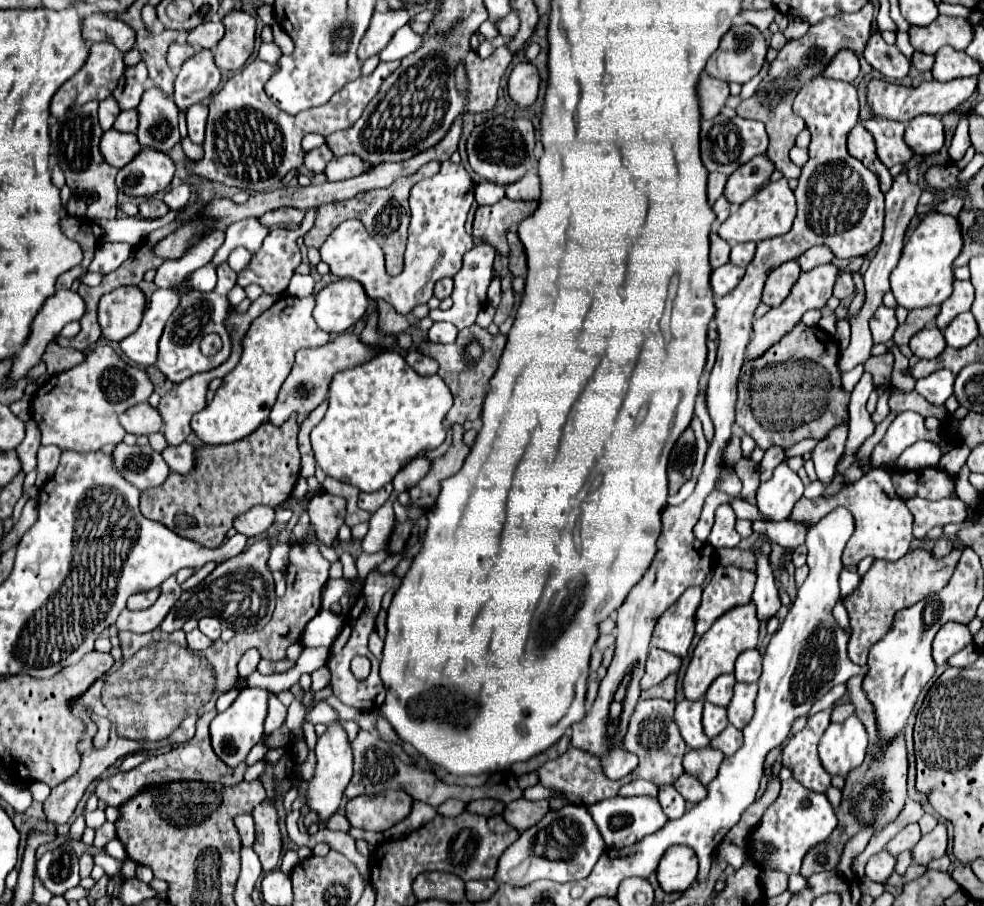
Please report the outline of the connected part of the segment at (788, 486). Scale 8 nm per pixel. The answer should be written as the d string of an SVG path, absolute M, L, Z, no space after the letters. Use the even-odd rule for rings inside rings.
M787 457L777 465L773 477L757 489L757 509L769 521L783 521L789 517L795 501L803 495L803 483L787 465Z

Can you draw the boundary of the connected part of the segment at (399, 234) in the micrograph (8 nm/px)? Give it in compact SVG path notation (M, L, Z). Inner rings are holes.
M431 161L427 165L423 165L415 175L409 177L401 177L397 179L393 185L383 187L383 189L371 189L365 193L359 193L351 199L343 199L343 201L335 201L335 203L327 203L321 205L317 211L317 221L315 225L307 231L305 235L305 245L307 247L321 247L321 243L325 243L325 239L333 233L333 229L347 221L347 219L359 219L361 223L365 223L369 235L373 235L373 239L379 243L379 247L385 253L385 265L387 265L387 273L389 275L399 275L403 269L403 253L405 253L405 243L407 243L407 229L409 229L409 191L415 183L419 183L425 177L431 177L439 171L439 163Z

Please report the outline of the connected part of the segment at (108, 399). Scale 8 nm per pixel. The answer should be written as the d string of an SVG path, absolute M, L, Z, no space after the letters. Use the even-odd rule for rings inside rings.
M97 345L93 351L85 355L85 361L79 363L73 369L67 369L63 373L51 375L39 391L33 395L33 419L37 421L43 439L43 445L57 445L61 449L73 449L73 451L99 451L103 445L117 445L123 441L125 429L119 423L119 415L133 405L145 403L149 395L153 393L153 383L149 381L147 373L139 367L127 365L109 345Z

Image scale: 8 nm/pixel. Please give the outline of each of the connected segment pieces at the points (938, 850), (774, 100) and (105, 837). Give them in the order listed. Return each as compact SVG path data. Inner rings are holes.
M939 823L931 833L923 835L919 843L913 847L913 861L923 865L929 863L931 859L943 857L947 851L947 827Z
M867 3L859 13L837 15L837 19L823 19L821 23L809 27L809 31L801 39L785 43L777 59L769 65L767 77L761 81L755 95L739 103L737 107L739 117L757 119L767 125L767 133L769 133L767 157L773 161L775 169L779 169L787 179L797 179L801 173L801 169L789 159L789 151L795 145L795 137L805 129L805 121L797 117L791 109L799 89L817 75L821 75L835 57L835 53L839 53L841 49L851 49L857 55L861 55L869 39L871 21L873 21L873 5Z
M105 823L105 825L101 825L97 831L95 831L95 847L97 849L101 849L105 843L109 843L111 839L115 839L117 835L115 835L115 825L113 823Z

